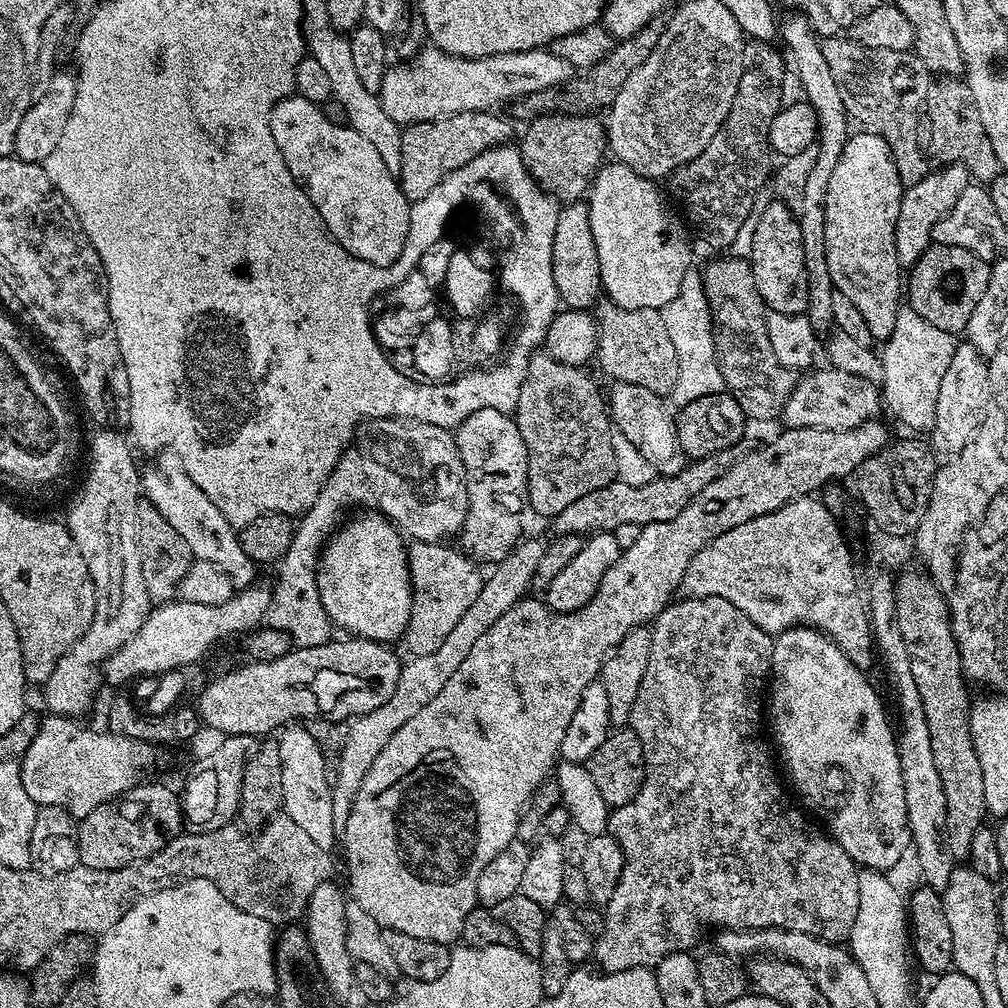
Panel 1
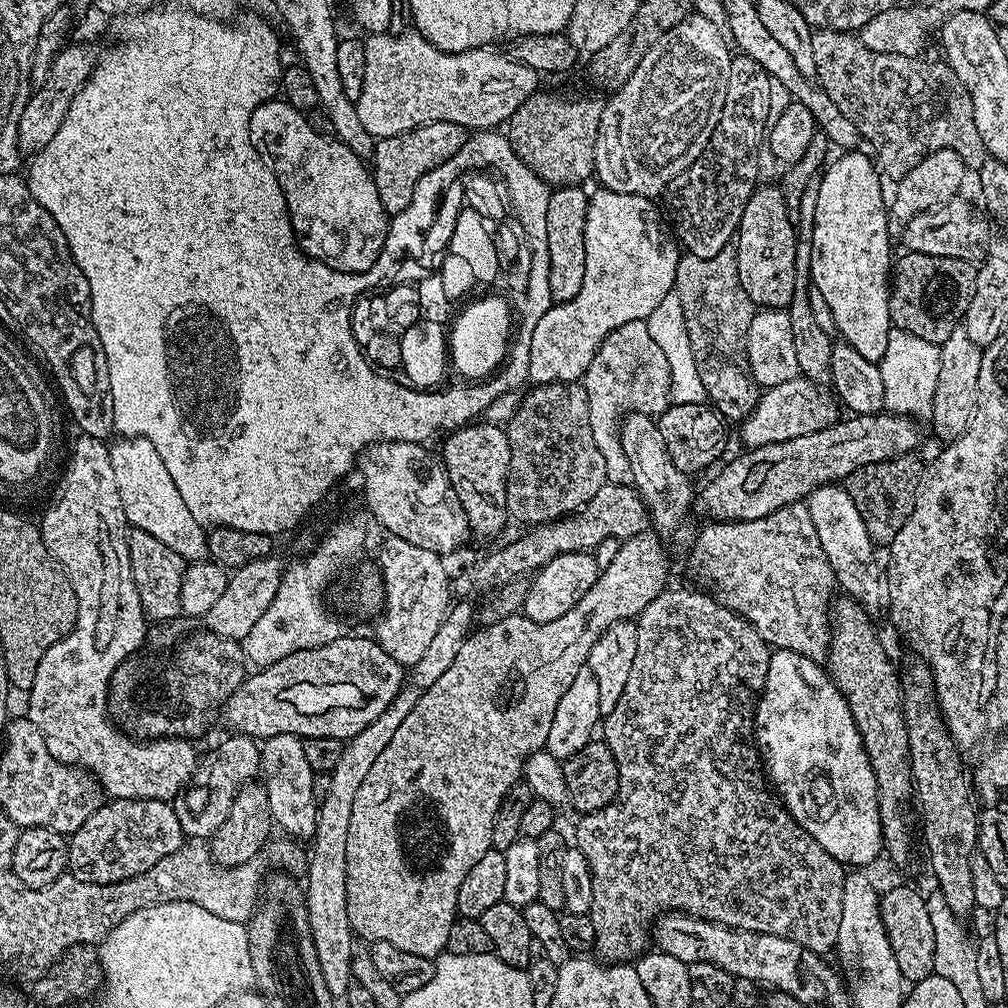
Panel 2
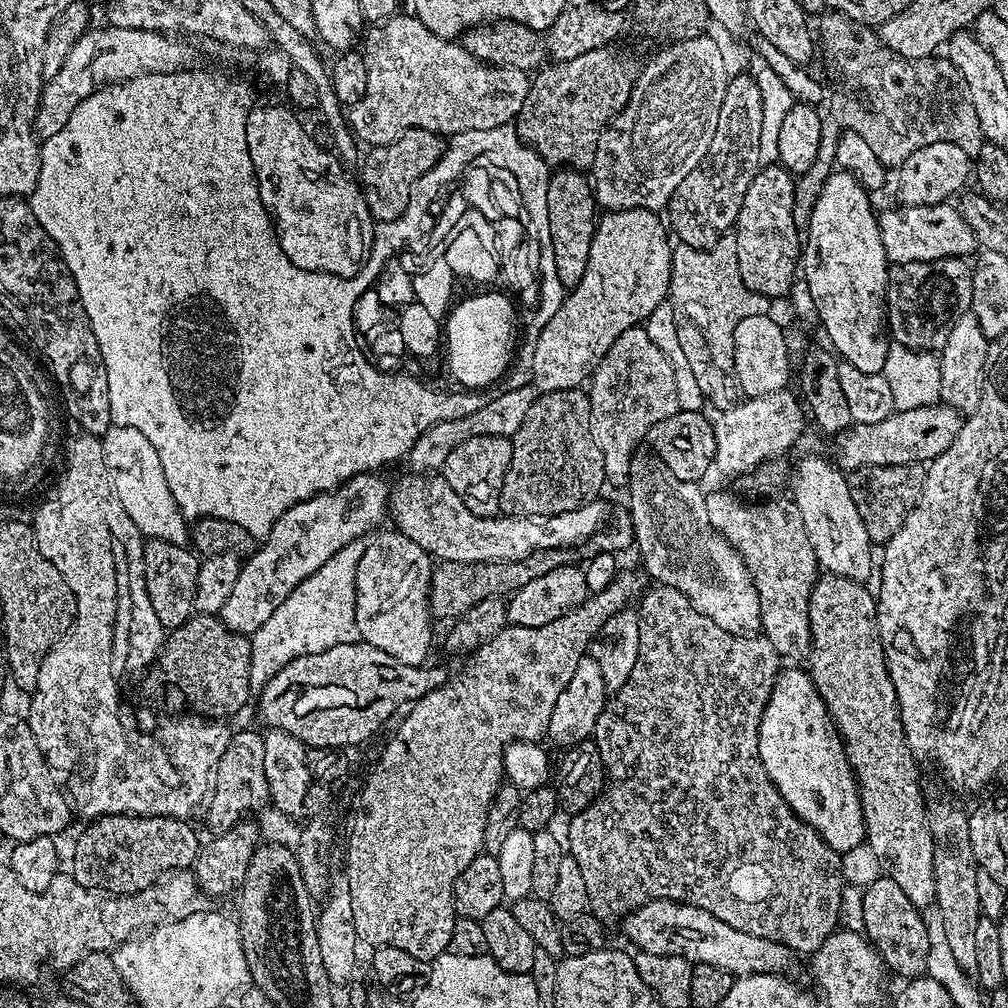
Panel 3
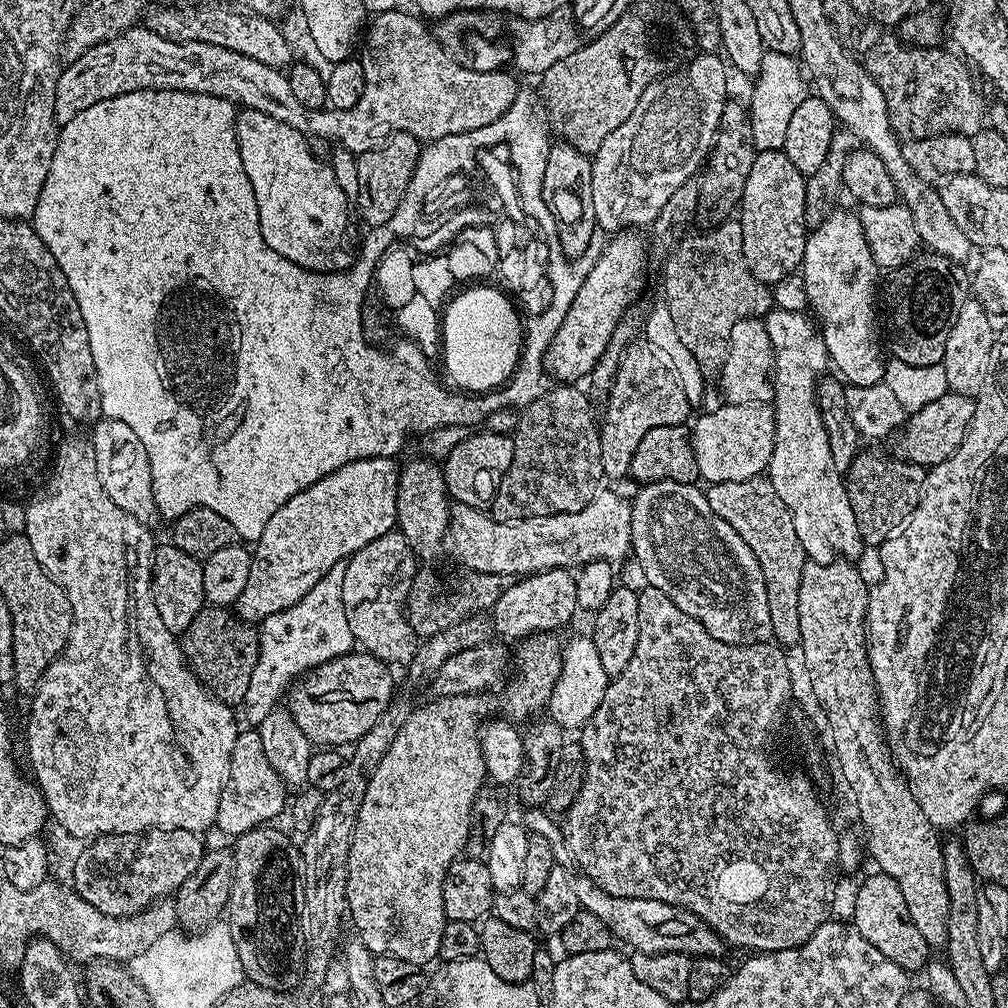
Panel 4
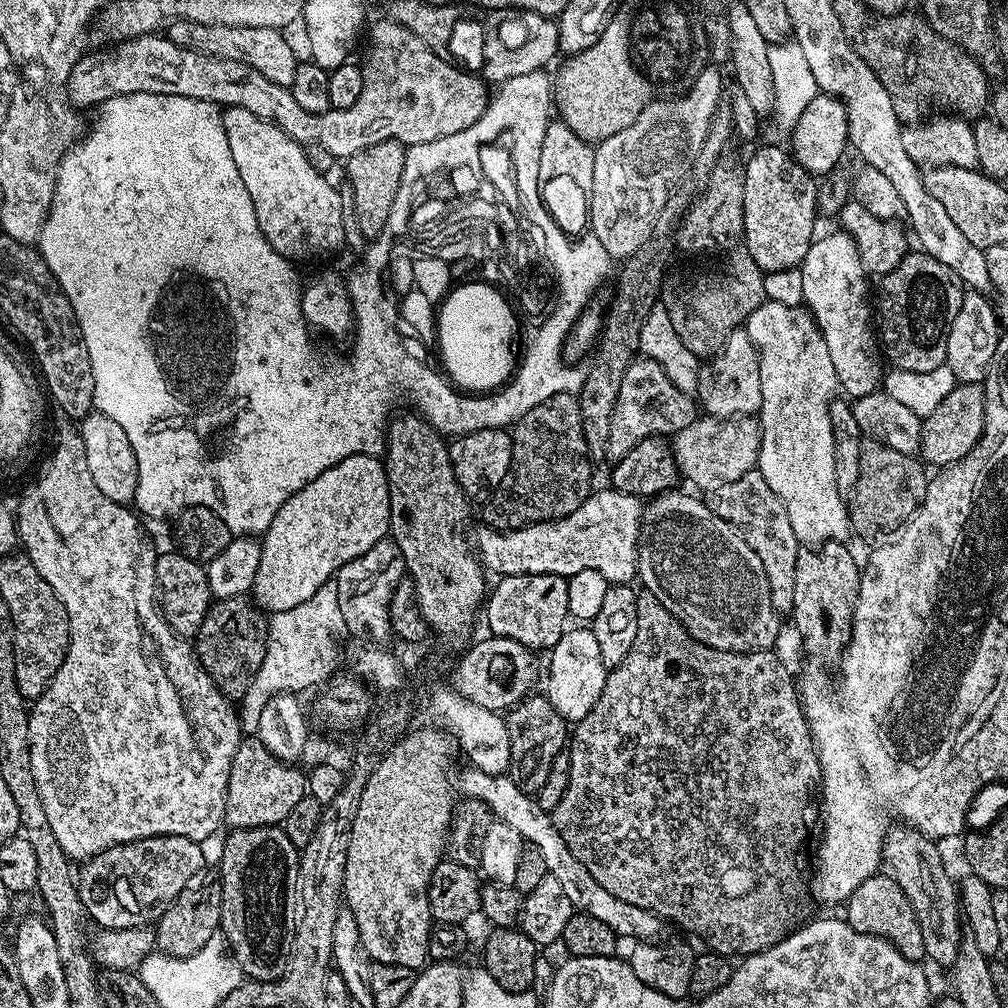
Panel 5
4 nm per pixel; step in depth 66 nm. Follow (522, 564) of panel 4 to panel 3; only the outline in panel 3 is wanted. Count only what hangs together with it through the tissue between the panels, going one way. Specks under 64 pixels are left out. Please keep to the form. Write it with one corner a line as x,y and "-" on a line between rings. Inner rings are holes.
407,475
391,485
391,519
396,519
395,527
399,532
418,542
418,546
437,561
502,562
521,560
548,548
568,550
583,544
605,523
603,499
600,498
578,510
553,516
479,516
468,509
458,494
454,494
443,475

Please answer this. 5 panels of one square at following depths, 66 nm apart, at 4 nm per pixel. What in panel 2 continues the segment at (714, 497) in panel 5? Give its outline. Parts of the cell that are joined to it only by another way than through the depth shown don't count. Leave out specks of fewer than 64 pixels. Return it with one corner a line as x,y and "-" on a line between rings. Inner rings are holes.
797,502
787,504
774,514
766,514
766,518
754,518
753,520
730,520
727,522
710,522
709,525
701,532
700,537
696,540
696,545
692,548
692,556
696,559
696,564
712,579
712,584
717,588
719,599
732,609
737,616
748,621
752,628
758,633
765,642
773,649
785,648
794,650
803,656
815,657
816,640
821,642
827,641
830,636
830,605
834,599
834,593
837,591
836,575
834,570
828,565
826,550
822,550
822,542
818,542
818,530
814,530
814,520
810,518
810,510
807,503

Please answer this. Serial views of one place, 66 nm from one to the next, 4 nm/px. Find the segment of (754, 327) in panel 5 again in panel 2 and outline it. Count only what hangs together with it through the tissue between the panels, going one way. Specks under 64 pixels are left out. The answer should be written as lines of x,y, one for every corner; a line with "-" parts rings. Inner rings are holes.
839,483
824,484
816,488
806,497
810,510
810,518
814,520
814,530
818,530
818,542
822,542
822,550
826,550
828,565
834,570
836,583
841,589
876,588
882,584
882,572
876,569
876,556
868,552
873,547
872,539
866,534
866,522
862,522
862,514
858,514
858,506
850,498
847,487

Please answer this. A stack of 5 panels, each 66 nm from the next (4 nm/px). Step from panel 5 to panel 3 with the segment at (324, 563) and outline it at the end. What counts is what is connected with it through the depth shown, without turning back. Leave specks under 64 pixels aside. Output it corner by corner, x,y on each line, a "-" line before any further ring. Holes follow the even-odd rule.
376,472
354,475
335,491
323,492
306,502
296,503
282,514
255,554
247,557
241,565
230,598
218,614
223,624
228,629
251,636
268,621
290,592
325,564
330,556
348,542
363,539
379,529
380,522
387,517
391,495
389,483
379,476

